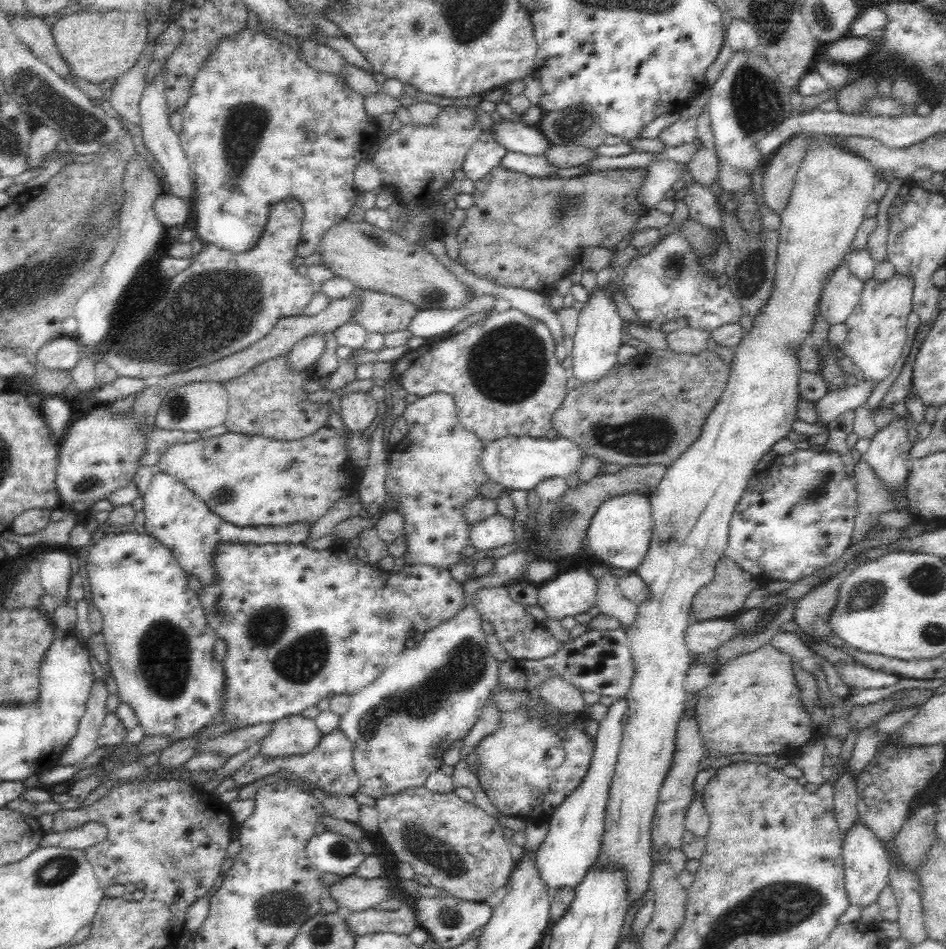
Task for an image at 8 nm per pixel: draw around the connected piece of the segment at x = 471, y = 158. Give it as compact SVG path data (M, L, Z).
M484 130L464 160L462 170L466 174L466 179L474 182L487 176L488 172L499 166L507 152L492 134Z

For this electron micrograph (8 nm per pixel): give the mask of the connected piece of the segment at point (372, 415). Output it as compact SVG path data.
M352 393L341 398L343 424L355 433L361 433L372 425L378 416L377 400L370 393Z

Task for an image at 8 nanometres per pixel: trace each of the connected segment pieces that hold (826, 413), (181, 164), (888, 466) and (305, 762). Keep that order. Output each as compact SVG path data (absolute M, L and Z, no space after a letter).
M874 381L857 382L856 386L846 385L839 391L827 392L815 401L817 425L828 425L847 410L864 404L876 384Z
M167 58L162 64L162 70L154 74L154 78L148 81L144 92L139 102L139 113L141 116L141 130L144 140L144 145L155 156L158 164L166 172L166 180L170 185L173 195L178 196L183 201L190 201L192 191L195 189L195 184L190 181L189 174L191 173L189 161L183 152L179 135L174 132L170 123L168 123L168 107L165 97L165 68L167 67Z
M896 417L874 434L864 454L878 478L891 490L902 488L910 475L907 452L912 443L908 439L911 423L907 418Z
M334 729L320 739L318 748L312 750L310 754L304 754L304 756L282 756L280 758L255 756L242 766L232 778L234 779L234 784L240 786L264 778L268 774L274 774L276 770L285 770L286 772L295 774L299 780L315 784L326 792L352 797L352 794L358 792L360 788L353 758L353 744L340 729Z

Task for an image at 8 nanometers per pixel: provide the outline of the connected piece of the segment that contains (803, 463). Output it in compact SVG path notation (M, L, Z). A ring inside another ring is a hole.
M797 449L791 454L777 455L768 468L756 472L734 509L725 557L761 584L777 580L794 582L835 563L851 546L859 497L843 461L837 452L816 455L810 449Z

